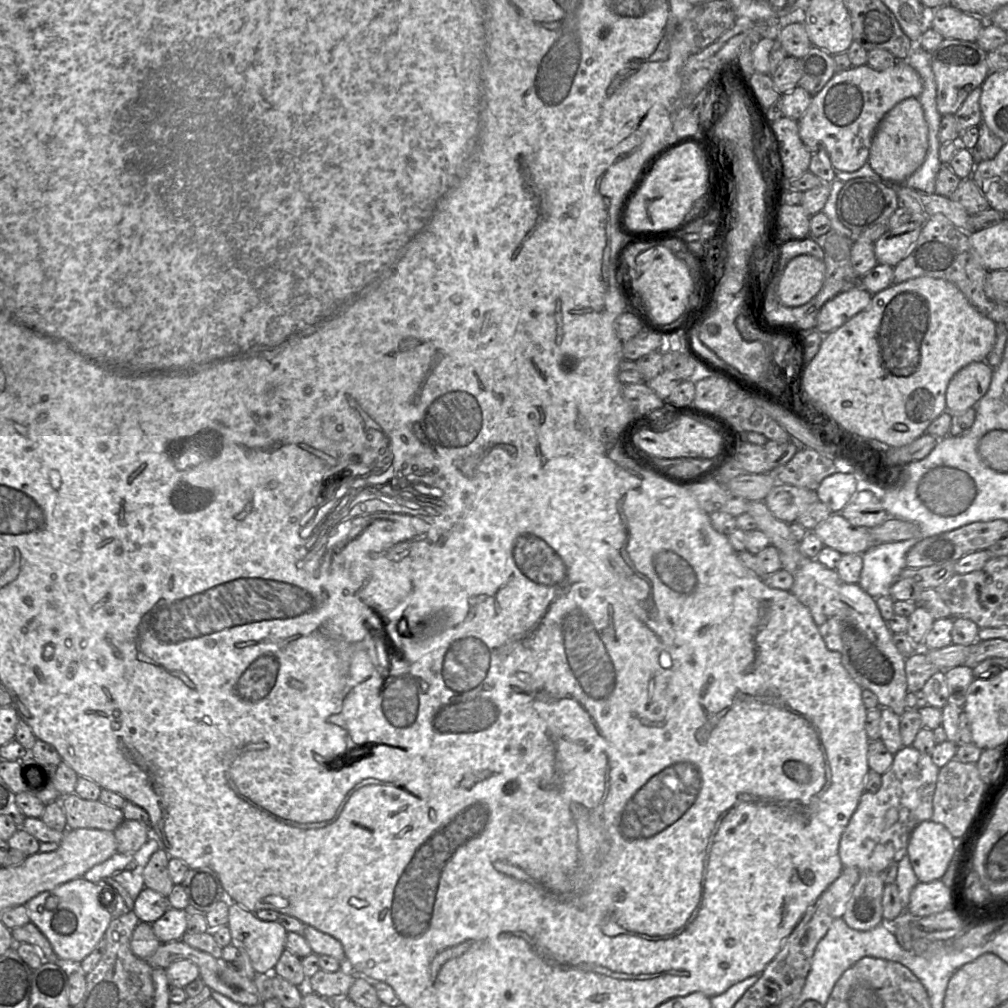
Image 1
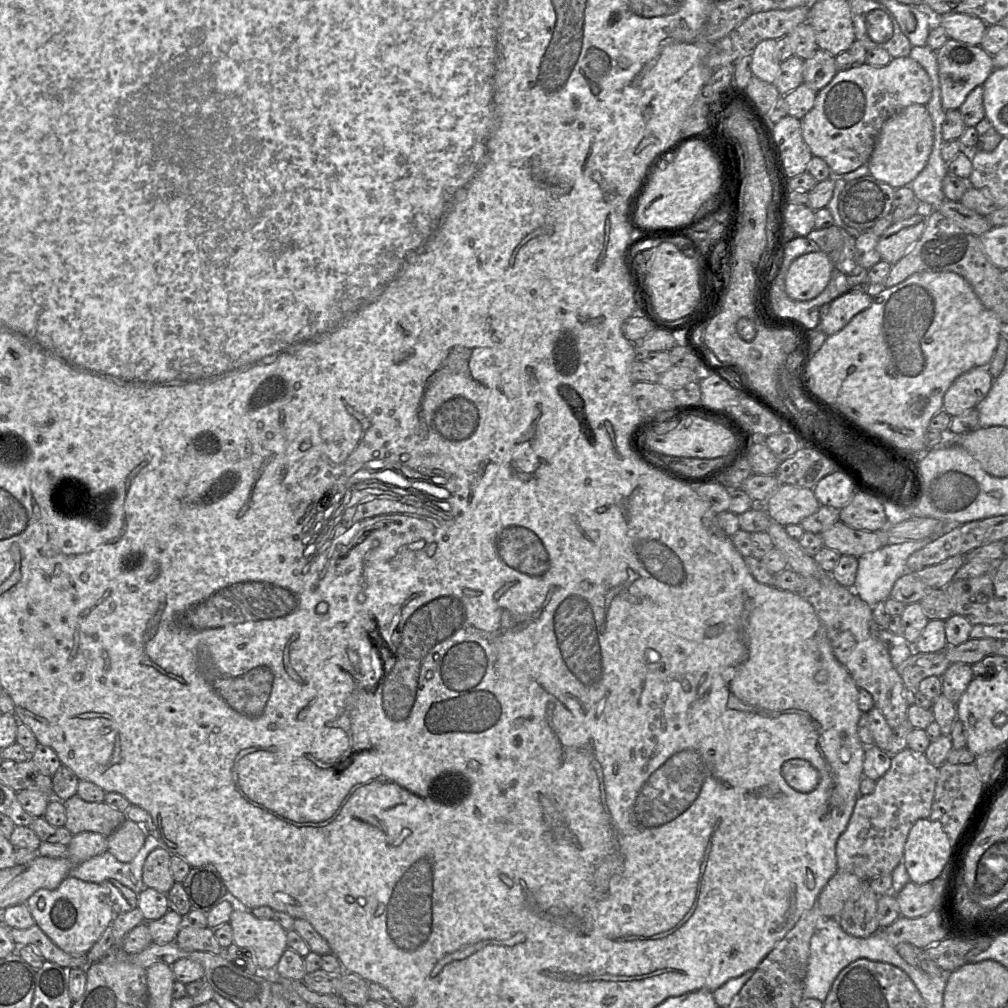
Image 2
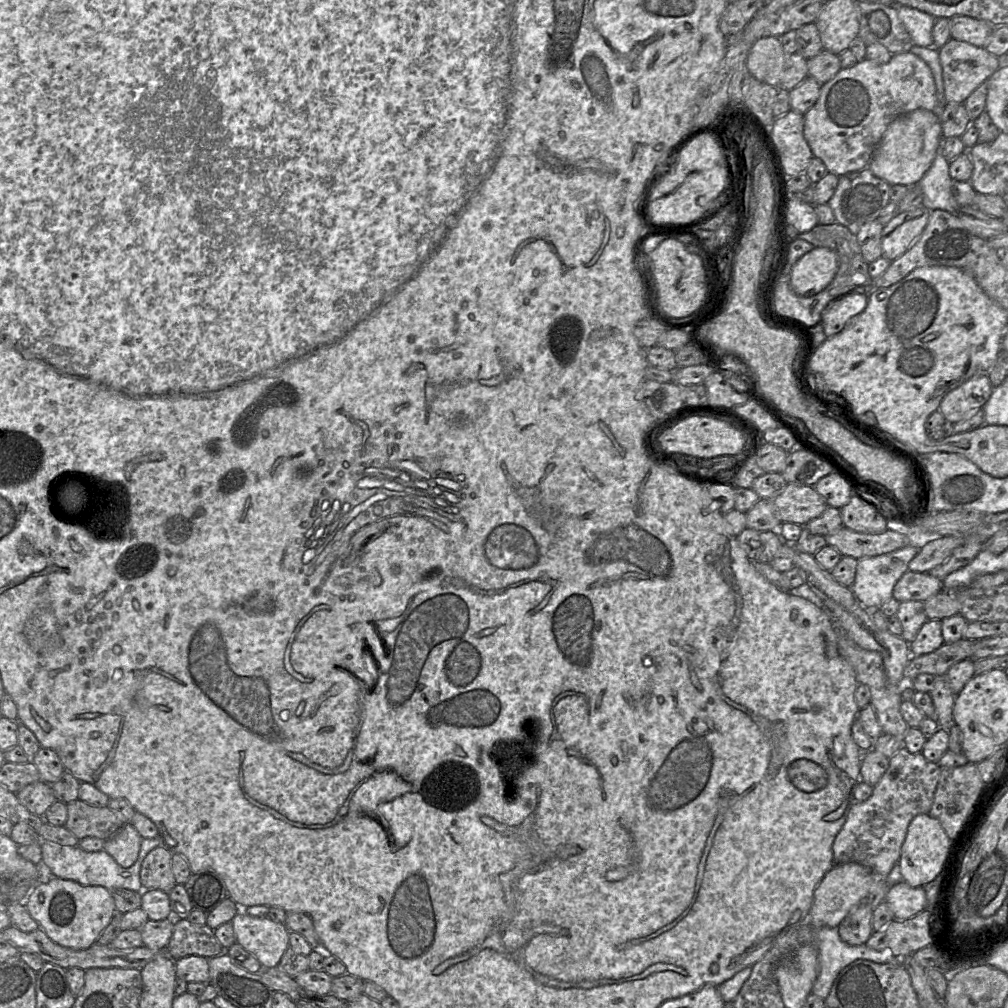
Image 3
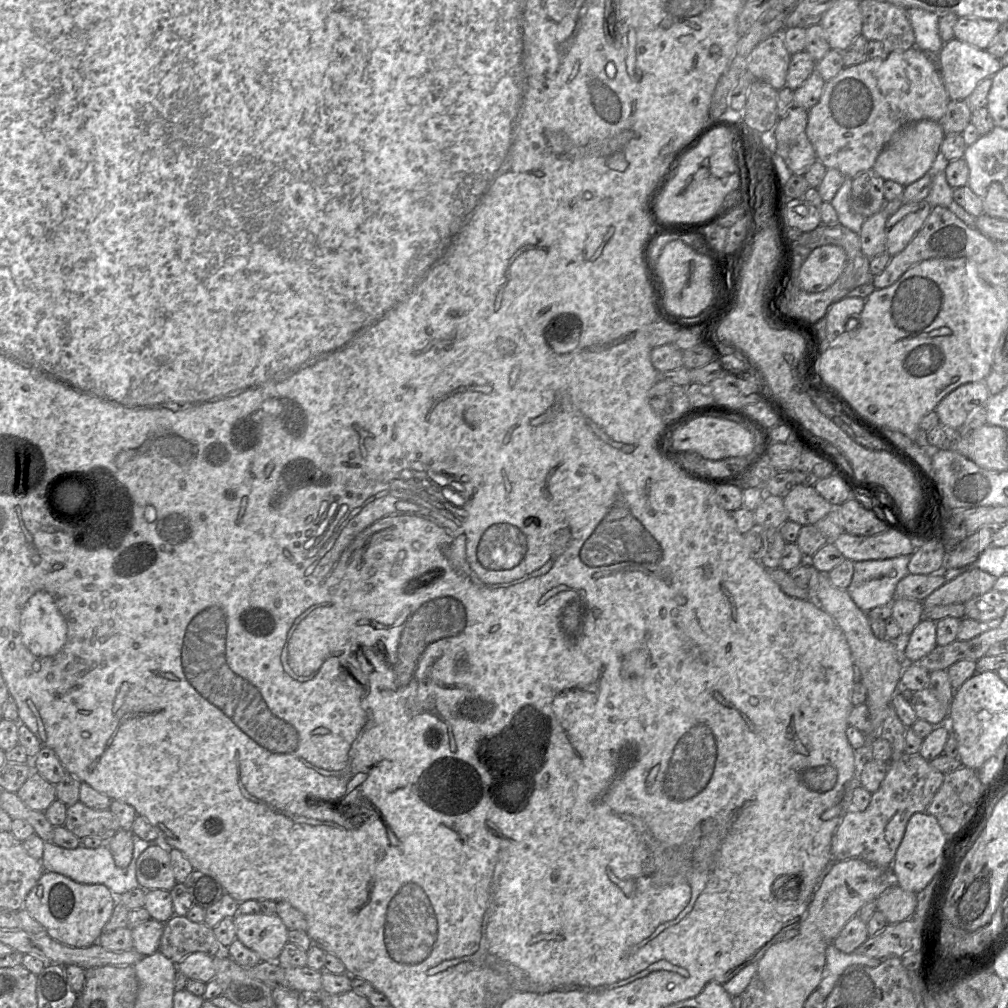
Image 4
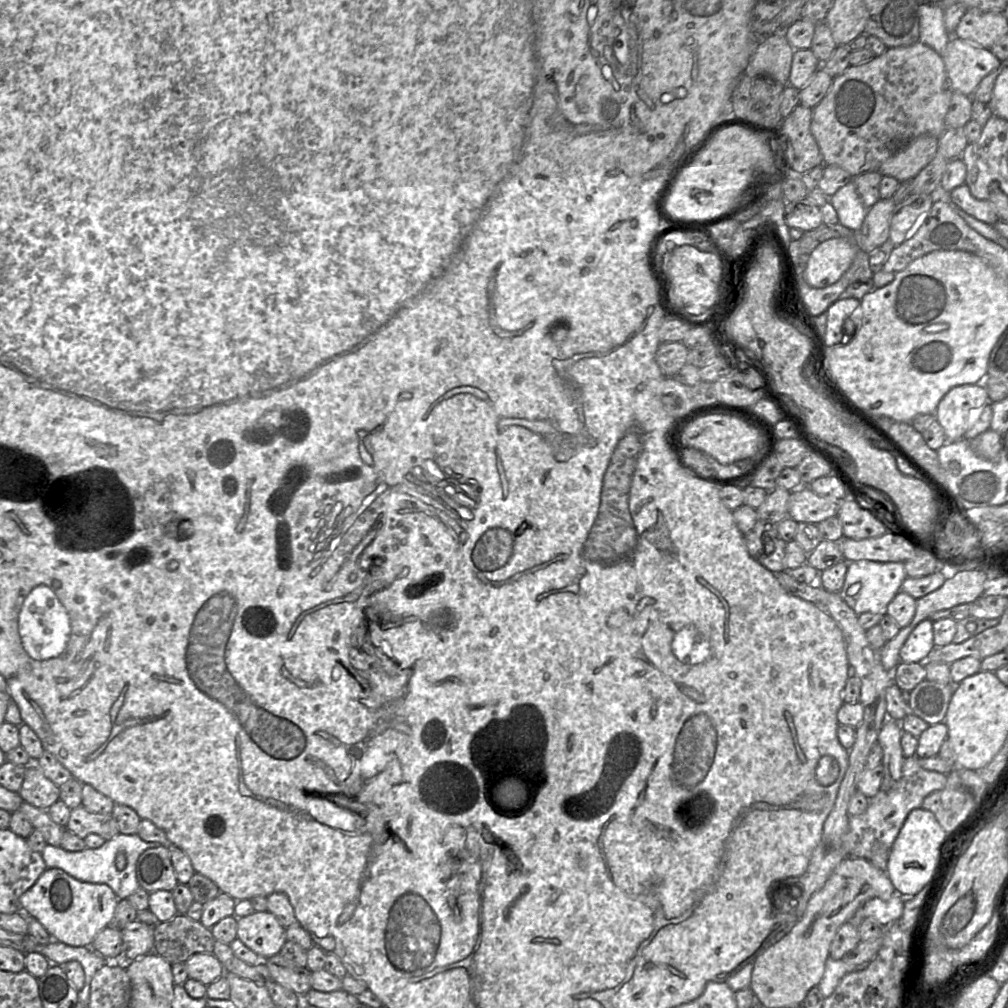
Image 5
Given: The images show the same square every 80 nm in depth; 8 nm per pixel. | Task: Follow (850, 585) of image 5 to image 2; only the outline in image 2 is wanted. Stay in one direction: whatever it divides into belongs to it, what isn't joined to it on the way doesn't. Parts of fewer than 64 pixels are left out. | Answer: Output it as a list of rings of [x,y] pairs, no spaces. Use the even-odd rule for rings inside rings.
[[[930,535],[917,541],[889,543],[876,551],[860,556],[858,558],[856,579],[852,589],[870,606],[878,602],[884,602],[890,597],[890,592],[895,582],[907,571],[909,556],[939,537],[941,535]]]

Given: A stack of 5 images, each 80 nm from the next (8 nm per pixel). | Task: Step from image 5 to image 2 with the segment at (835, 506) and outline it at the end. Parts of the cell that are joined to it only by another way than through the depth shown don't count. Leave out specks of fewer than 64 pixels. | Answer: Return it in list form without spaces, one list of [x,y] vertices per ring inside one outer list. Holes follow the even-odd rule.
[[[790,484],[780,485],[779,489],[775,491],[764,504],[757,505],[765,508],[772,521],[784,527],[790,524],[800,524],[803,519],[814,514],[821,506],[813,489],[797,487]]]

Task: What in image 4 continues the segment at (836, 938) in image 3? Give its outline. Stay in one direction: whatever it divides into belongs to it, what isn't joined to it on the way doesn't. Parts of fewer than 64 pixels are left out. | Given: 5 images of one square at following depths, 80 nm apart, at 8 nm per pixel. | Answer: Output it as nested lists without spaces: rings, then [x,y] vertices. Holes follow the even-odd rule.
[[[830,943],[826,948],[826,962],[817,990],[827,997],[832,992],[837,979],[848,967],[852,965],[876,967],[881,961],[878,958],[870,958],[860,954],[843,953],[833,943]]]

